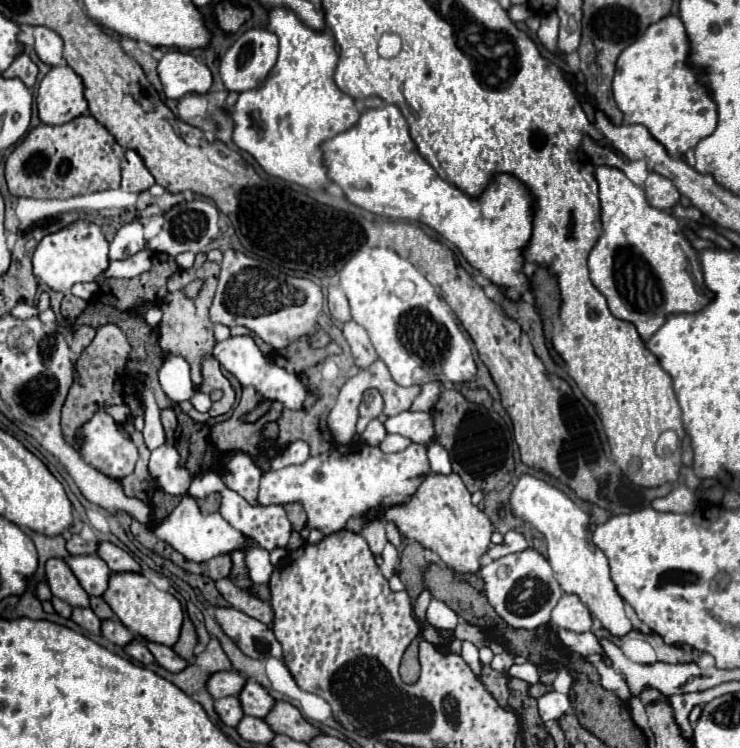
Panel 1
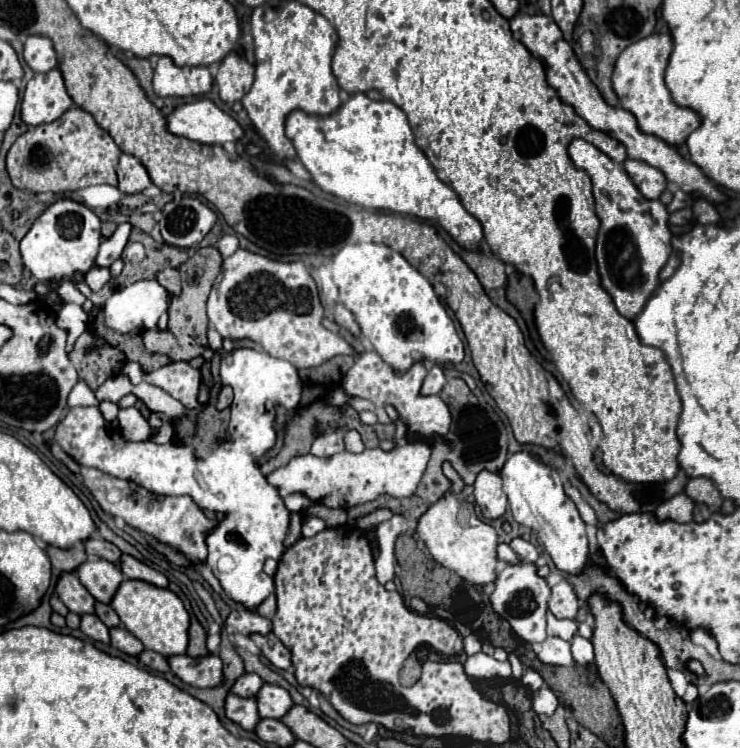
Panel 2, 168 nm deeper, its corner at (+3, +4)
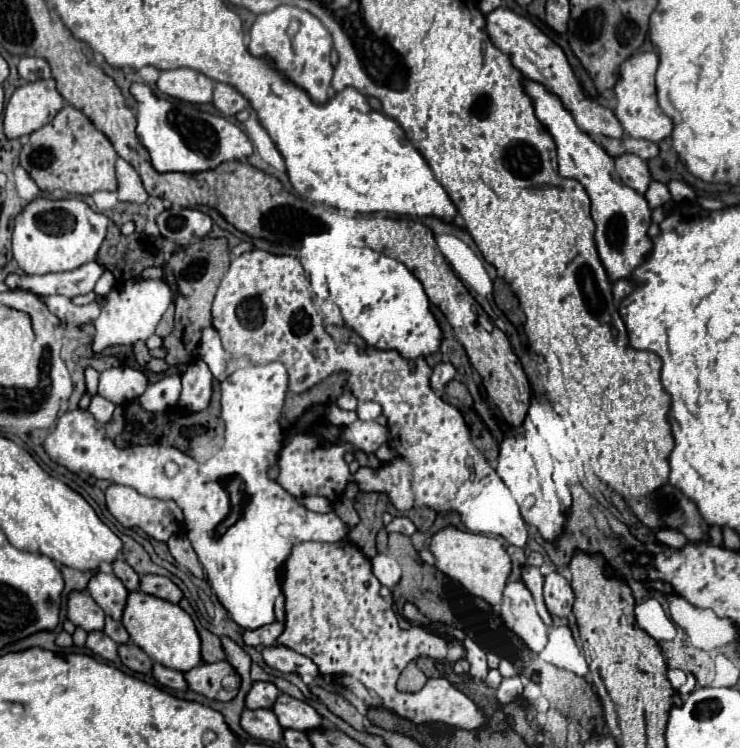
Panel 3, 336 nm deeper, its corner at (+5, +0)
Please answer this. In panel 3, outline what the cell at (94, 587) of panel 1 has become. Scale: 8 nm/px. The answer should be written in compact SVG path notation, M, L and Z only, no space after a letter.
M98 572L96 576L92 576L88 584L88 592L96 600L96 604L106 612L106 616L114 620L122 618L124 608L126 608L128 590L114 574Z

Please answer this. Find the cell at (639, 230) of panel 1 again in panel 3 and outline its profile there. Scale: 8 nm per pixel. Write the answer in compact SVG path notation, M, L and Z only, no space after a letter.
M524 78L522 86L534 104L536 118L544 124L544 128L550 132L550 136L556 142L560 176L578 180L590 196L592 202L590 214L596 224L594 240L610 280L616 282L618 278L628 278L628 274L632 274L632 270L636 268L636 262L644 258L644 250L648 250L646 232L650 226L650 208L646 198L640 192L628 188L620 180L620 176L614 170L614 160L606 154L606 150L596 140L590 138L590 134L582 132L576 126L572 112L562 104L562 100L556 94L552 94L544 84L528 78Z

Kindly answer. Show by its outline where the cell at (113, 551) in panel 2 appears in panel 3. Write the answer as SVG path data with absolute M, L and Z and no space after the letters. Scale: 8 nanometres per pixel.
M118 558L114 564L112 564L112 568L114 568L114 574L124 582L124 586L130 590L130 592L136 592L136 590L140 590L140 576L132 570L132 566L128 566L122 558Z

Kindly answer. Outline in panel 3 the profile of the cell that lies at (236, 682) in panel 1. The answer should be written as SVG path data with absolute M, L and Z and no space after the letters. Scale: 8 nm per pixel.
M256 682L252 690L248 692L248 708L272 708L276 698L280 696L280 690L272 682Z

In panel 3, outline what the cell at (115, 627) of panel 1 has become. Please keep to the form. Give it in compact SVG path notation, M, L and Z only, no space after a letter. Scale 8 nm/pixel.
M128 644L128 646L118 646L118 656L122 660L124 666L128 666L130 670L138 672L138 674L150 674L152 672L152 658L140 650L136 644Z

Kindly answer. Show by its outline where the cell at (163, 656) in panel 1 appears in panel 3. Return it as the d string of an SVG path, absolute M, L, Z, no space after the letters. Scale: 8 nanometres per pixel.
M224 660L224 662L214 662L214 664L204 664L204 666L196 666L190 672L186 672L186 682L190 686L190 690L212 698L212 700L222 700L222 702L230 702L236 694L238 694L238 686L236 690L226 690L222 686L224 676L234 674L236 670Z

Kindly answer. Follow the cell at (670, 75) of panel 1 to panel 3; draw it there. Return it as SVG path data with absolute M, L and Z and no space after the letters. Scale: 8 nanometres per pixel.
M642 52L636 56L630 56L624 66L620 66L620 80L616 84L616 118L620 120L622 128L632 138L644 138L652 142L660 142L672 134L672 120L660 110L656 102L656 86L654 86L654 74L656 74L658 58L656 52Z

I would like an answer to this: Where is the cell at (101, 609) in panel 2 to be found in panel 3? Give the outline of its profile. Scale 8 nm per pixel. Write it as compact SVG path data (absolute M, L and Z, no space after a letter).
M108 616L108 622L106 622L104 632L106 632L116 644L128 644L128 642L130 642L130 636L128 636L126 628L122 626L122 622L118 622L118 620L110 618L110 616Z

